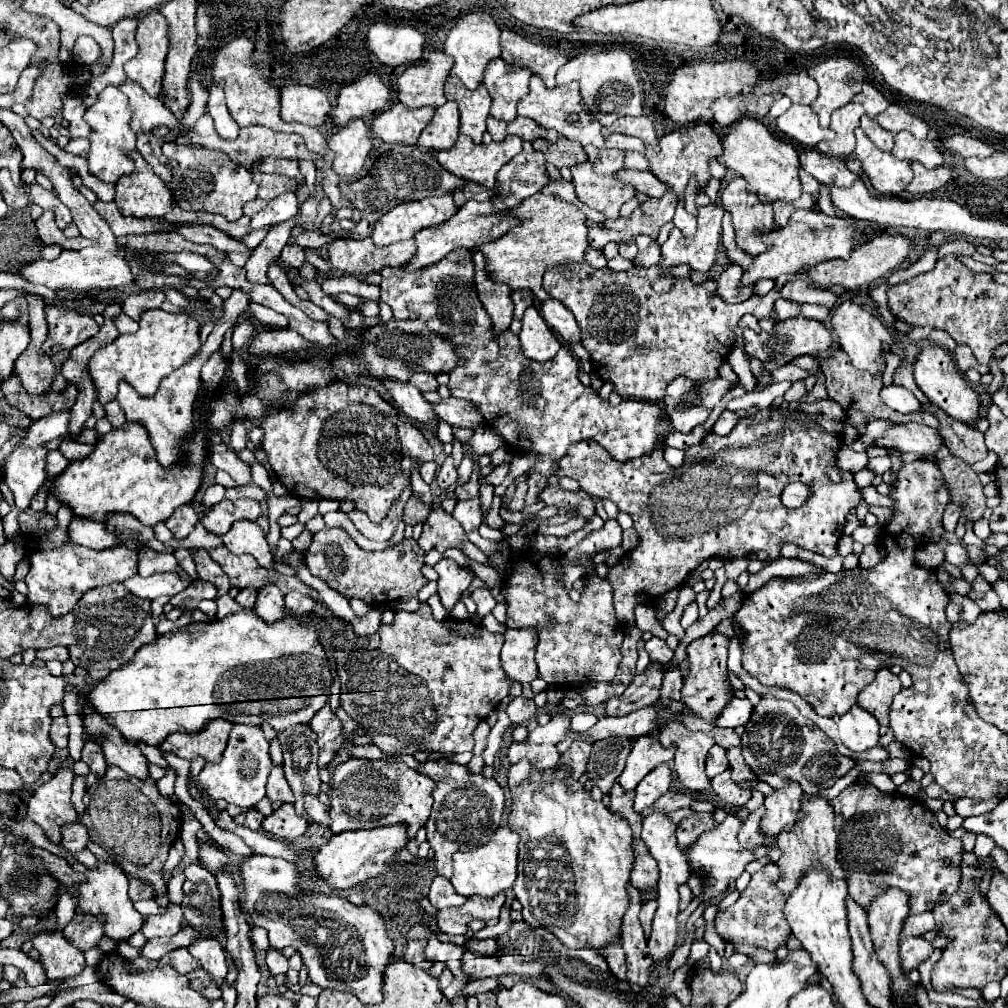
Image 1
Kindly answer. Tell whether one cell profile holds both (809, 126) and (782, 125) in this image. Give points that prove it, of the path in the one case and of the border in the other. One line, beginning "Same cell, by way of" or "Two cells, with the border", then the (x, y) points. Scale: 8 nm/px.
Same cell, by way of (804, 121)

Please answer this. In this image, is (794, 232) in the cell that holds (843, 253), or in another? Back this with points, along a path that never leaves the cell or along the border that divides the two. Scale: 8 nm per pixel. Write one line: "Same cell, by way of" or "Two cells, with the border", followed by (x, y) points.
Same cell, by way of (805, 244)

